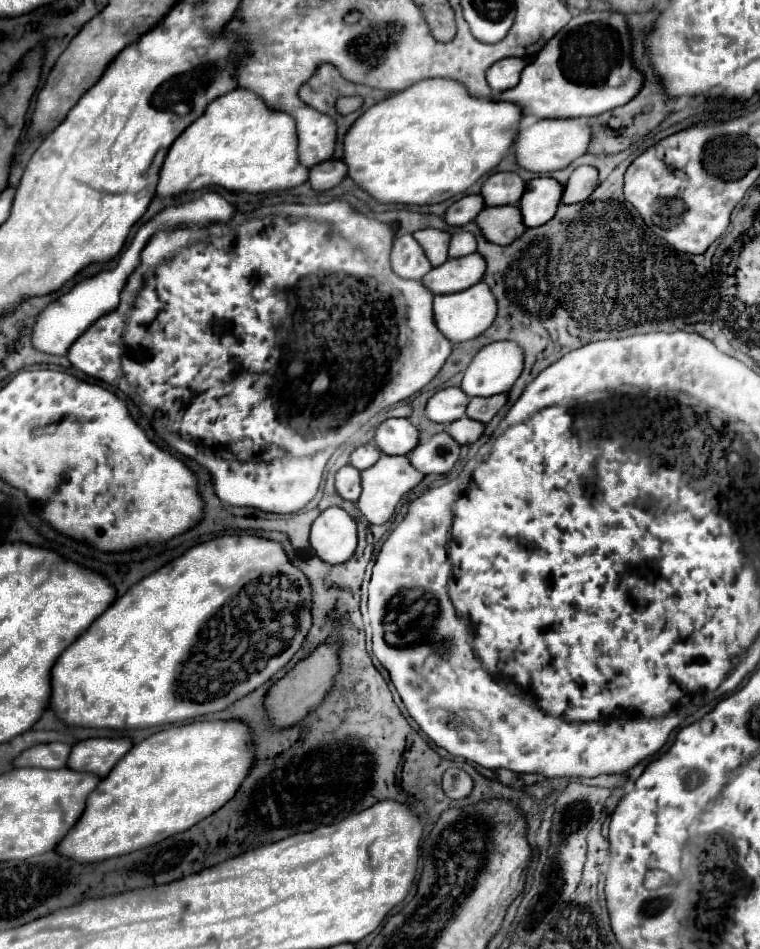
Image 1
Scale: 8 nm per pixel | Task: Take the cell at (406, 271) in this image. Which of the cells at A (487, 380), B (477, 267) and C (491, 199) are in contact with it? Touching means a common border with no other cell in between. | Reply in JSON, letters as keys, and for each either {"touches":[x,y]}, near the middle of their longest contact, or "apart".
{"A":"apart","B":{"touches":[426,273]},"C":"apart"}

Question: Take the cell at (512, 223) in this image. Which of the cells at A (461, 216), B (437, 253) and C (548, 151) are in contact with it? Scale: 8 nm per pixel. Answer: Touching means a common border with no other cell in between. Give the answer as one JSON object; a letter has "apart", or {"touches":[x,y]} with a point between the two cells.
{"A":{"touches":[478,213]},"B":"apart","C":"apart"}

